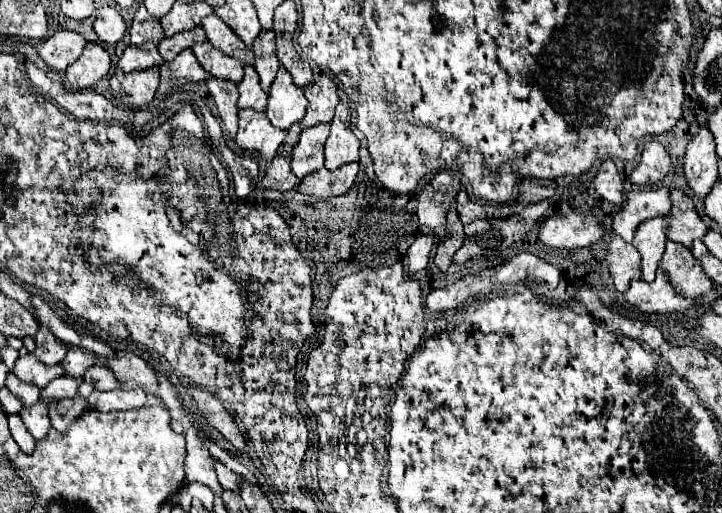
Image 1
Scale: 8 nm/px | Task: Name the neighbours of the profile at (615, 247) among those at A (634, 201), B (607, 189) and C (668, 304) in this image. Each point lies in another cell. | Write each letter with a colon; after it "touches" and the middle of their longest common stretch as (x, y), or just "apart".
A: touches (623, 239)
B: apart
C: touches (631, 284)

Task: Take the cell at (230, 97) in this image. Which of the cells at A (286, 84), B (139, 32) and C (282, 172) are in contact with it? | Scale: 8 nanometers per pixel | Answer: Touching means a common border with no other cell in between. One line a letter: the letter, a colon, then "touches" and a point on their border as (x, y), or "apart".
A: apart
B: apart
C: apart

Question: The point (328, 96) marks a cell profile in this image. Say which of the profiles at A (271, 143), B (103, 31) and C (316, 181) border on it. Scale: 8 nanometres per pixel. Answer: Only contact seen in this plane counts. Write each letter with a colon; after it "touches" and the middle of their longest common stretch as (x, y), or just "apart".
A: apart
B: apart
C: apart

